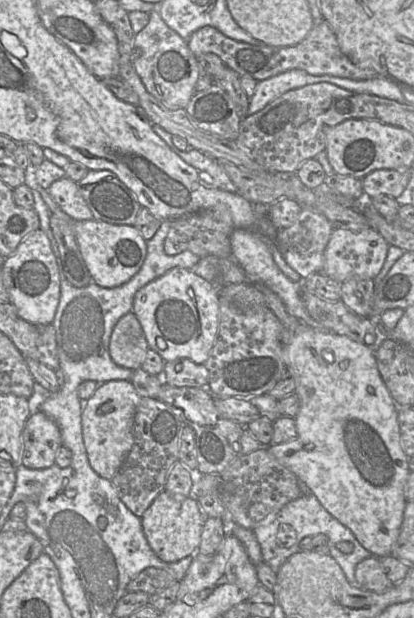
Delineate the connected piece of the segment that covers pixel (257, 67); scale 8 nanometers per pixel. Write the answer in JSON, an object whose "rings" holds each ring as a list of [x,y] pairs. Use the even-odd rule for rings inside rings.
{"rings":[[[324,19],[313,22],[308,35],[294,46],[252,45],[231,39],[212,26],[204,26],[196,30],[187,40],[187,44],[196,57],[213,53],[240,76],[248,76],[256,81],[290,69],[301,69],[311,75],[331,75],[353,80],[368,80],[377,77],[373,69],[358,67],[341,51],[333,30]]]}

